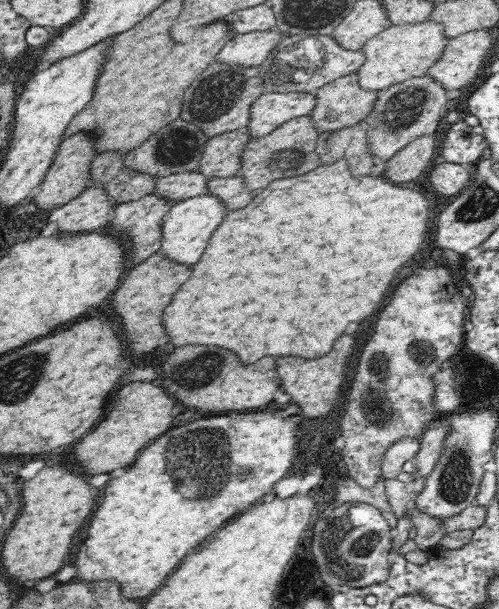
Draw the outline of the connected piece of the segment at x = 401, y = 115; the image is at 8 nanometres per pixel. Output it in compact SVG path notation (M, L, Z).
M430 73L401 81L384 89L374 111L365 121L368 122L368 133L376 156L380 160L390 160L418 137L434 132L436 127L430 127L430 123L446 111L450 103L448 90Z

